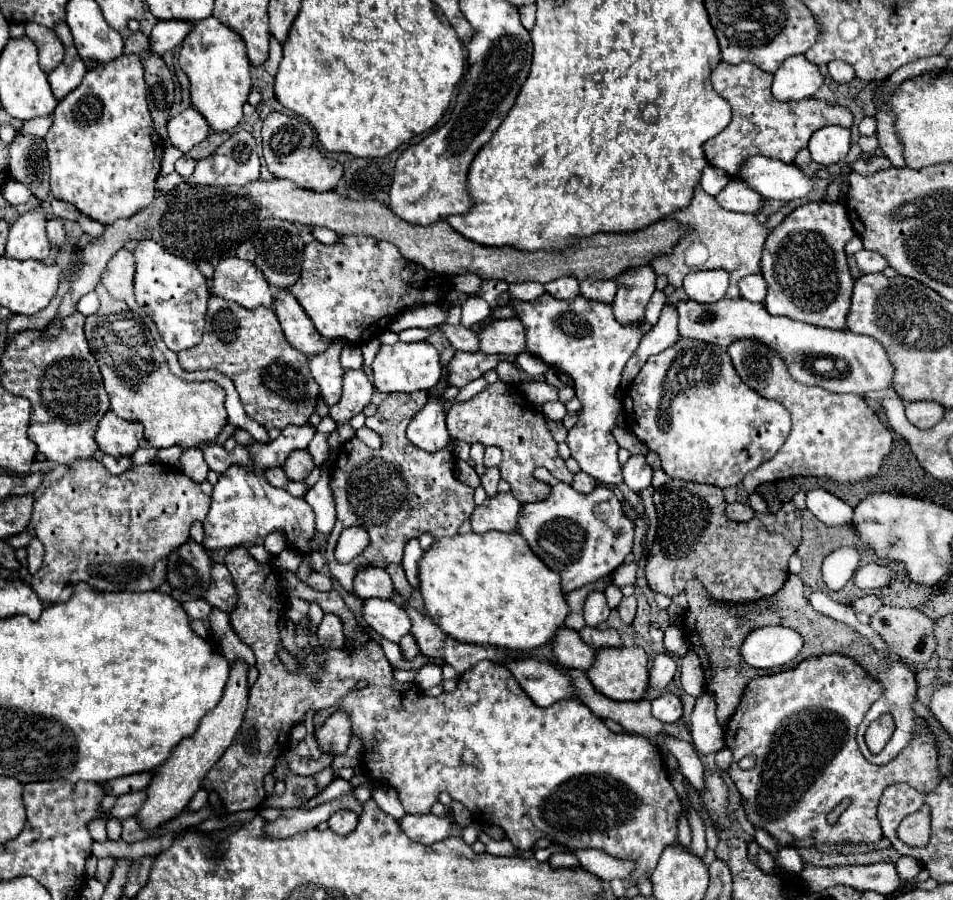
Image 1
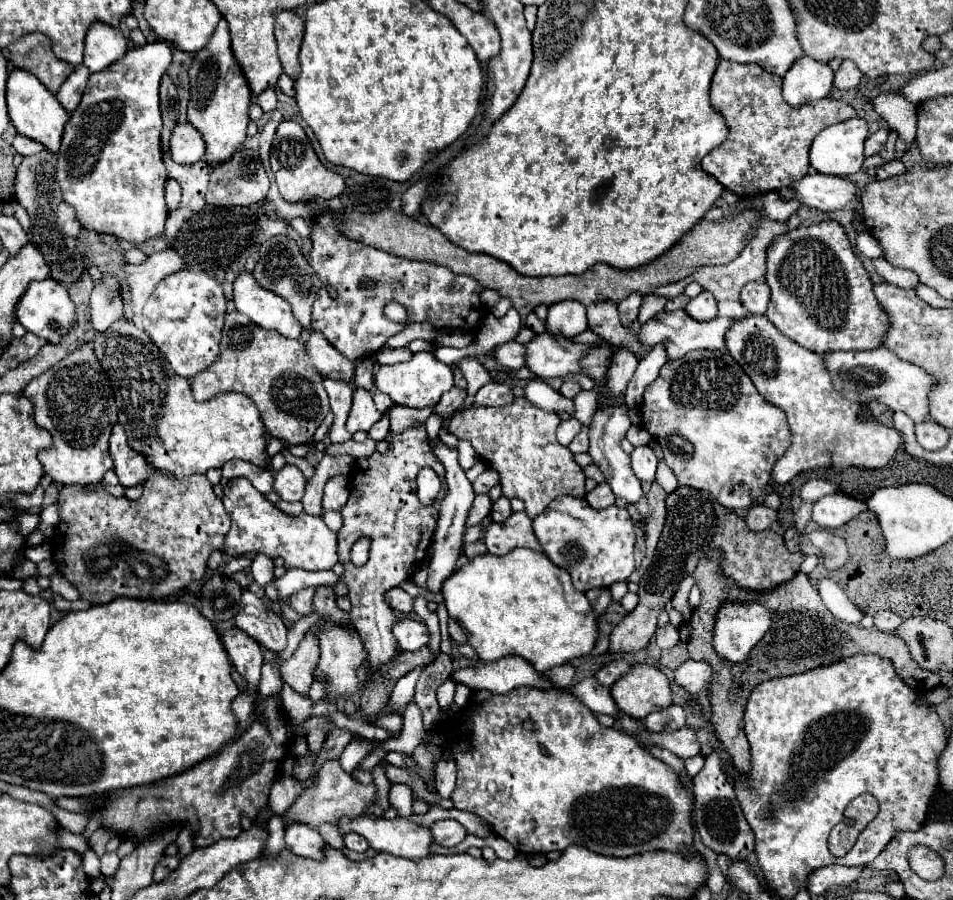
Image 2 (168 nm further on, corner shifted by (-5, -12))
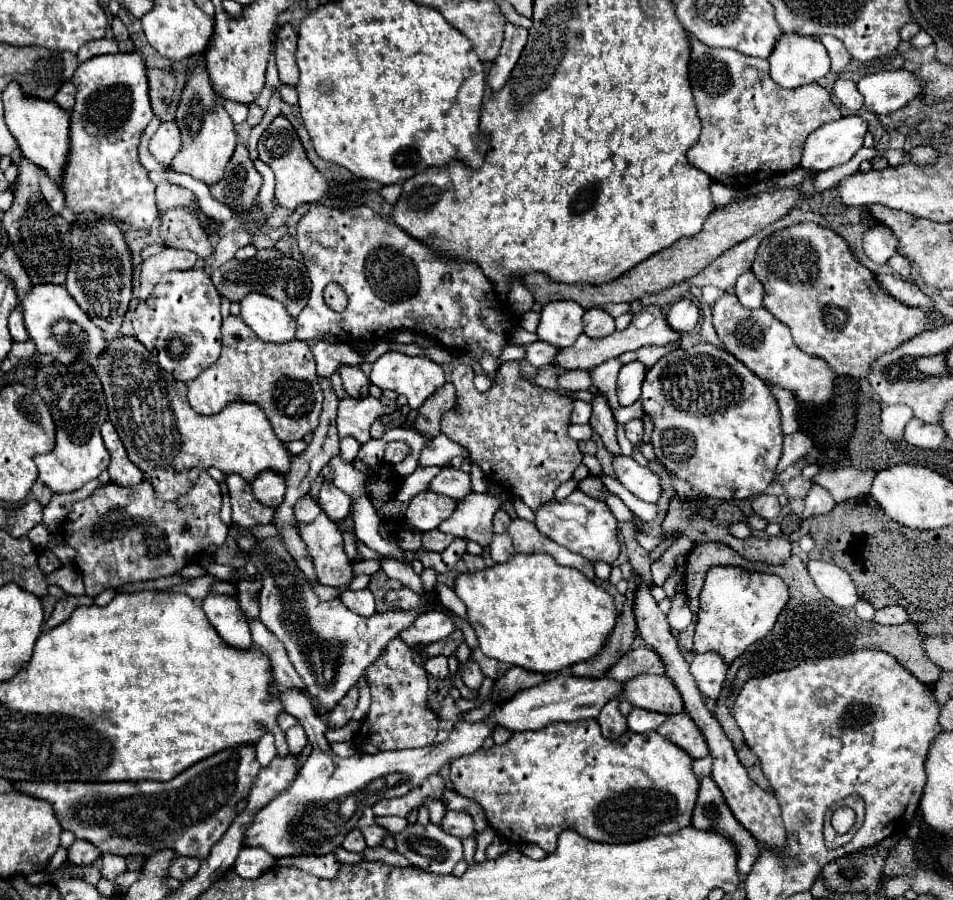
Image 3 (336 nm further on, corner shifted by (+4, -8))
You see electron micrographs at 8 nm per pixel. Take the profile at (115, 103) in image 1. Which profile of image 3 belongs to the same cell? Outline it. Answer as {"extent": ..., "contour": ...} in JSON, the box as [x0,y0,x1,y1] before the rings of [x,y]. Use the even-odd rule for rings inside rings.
{"extent":[62,54,158,230],"contour":[[[110,54],[82,62],[74,76],[76,106],[70,124],[70,160],[62,180],[66,206],[74,212],[94,210],[100,216],[116,216],[136,230],[150,230],[158,220],[154,184],[138,162],[138,142],[154,112],[148,98],[146,66],[140,54]]]}

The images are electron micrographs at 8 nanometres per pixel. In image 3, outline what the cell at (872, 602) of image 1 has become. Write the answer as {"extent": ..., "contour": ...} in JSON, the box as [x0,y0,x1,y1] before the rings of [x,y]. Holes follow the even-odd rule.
{"extent":[874,606,908,624],"contour":[[[886,606],[876,610],[874,622],[878,624],[904,624],[908,622],[908,612],[902,606]]]}

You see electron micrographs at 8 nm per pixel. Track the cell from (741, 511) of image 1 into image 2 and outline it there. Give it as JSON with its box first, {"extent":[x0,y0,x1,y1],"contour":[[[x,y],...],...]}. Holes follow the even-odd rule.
{"extent":[745,506,777,532],"contour":[[[753,506],[753,508],[749,508],[745,522],[747,522],[749,530],[761,532],[761,530],[767,530],[771,526],[771,522],[775,522],[775,516],[777,516],[777,512],[767,506]]]}

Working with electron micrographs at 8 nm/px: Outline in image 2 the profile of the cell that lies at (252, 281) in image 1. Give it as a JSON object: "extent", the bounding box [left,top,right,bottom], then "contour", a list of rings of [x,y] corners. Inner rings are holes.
{"extent":[233,272,303,338],"contour":[[[239,272],[233,280],[235,308],[265,330],[277,330],[285,338],[299,338],[303,328],[295,320],[291,306],[275,292],[259,286],[251,272]]]}

